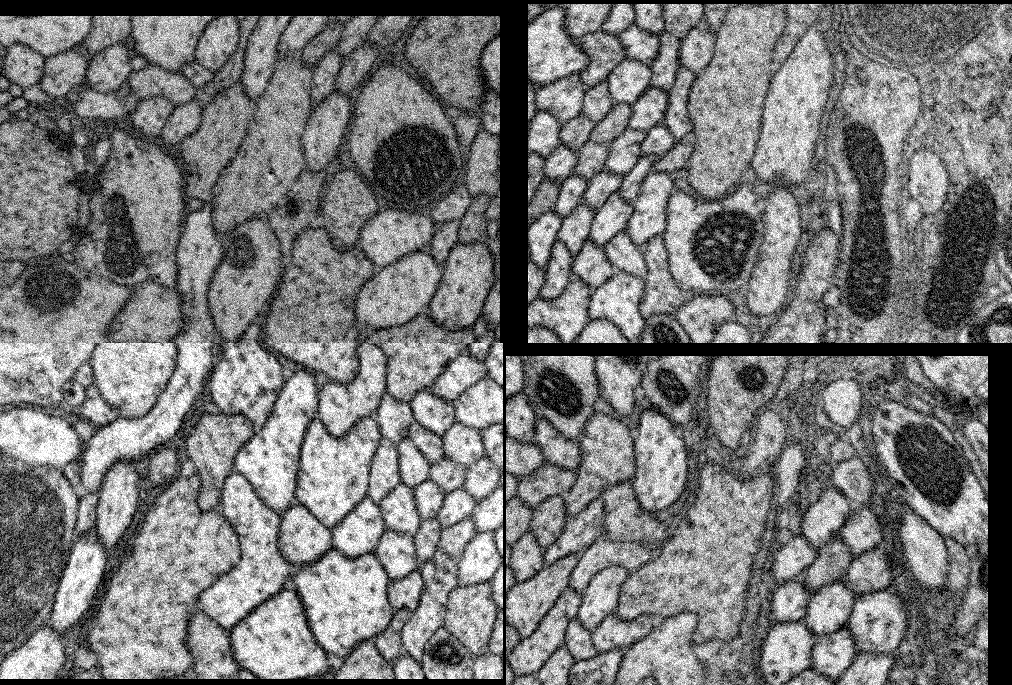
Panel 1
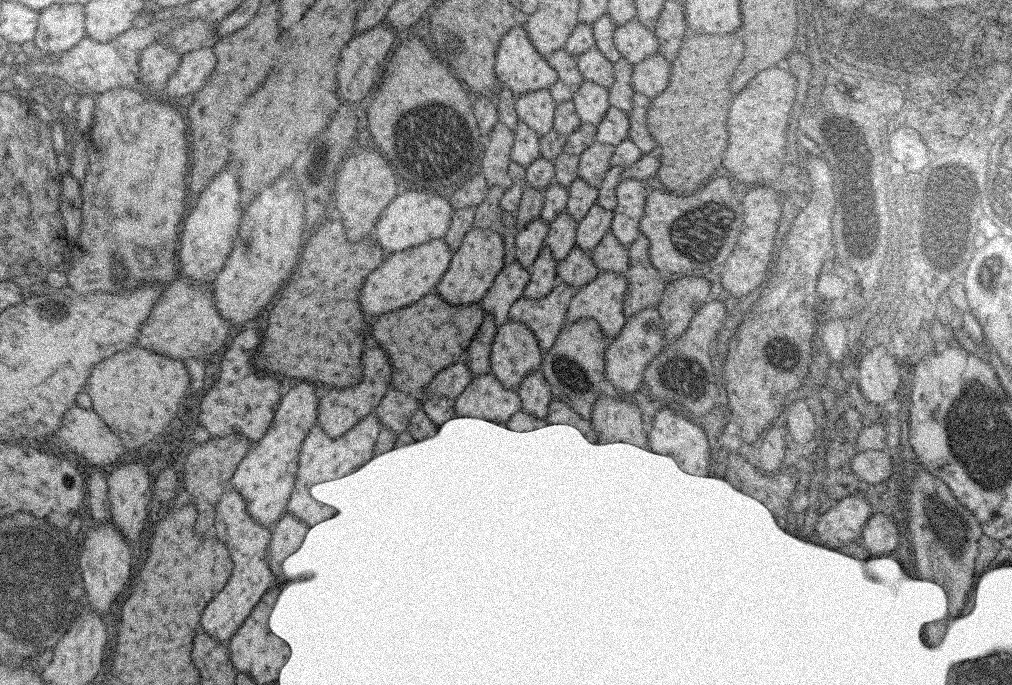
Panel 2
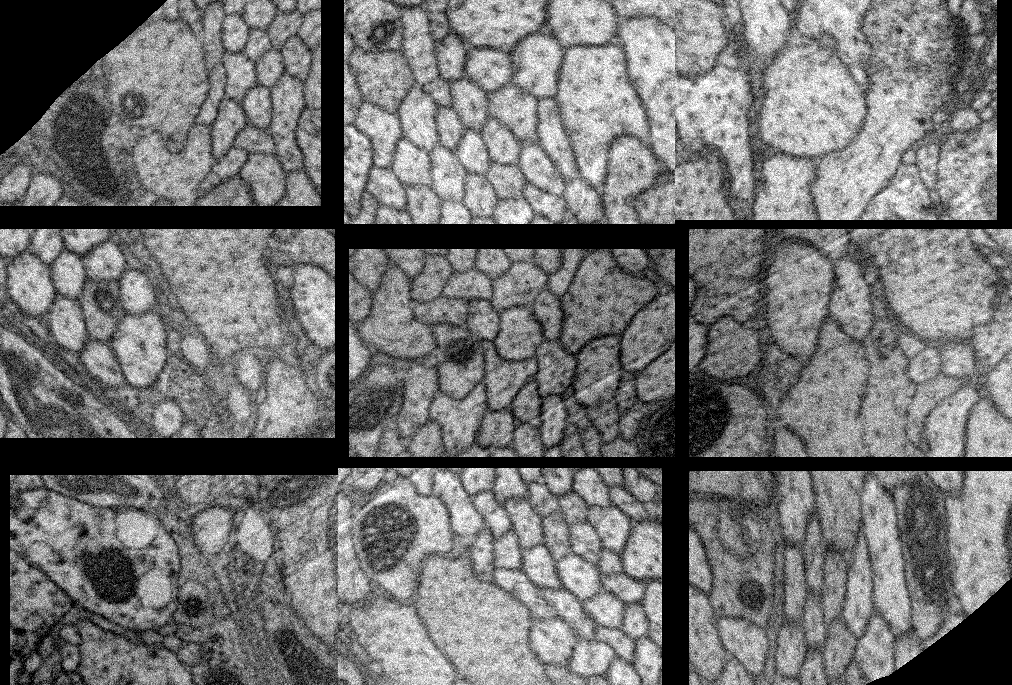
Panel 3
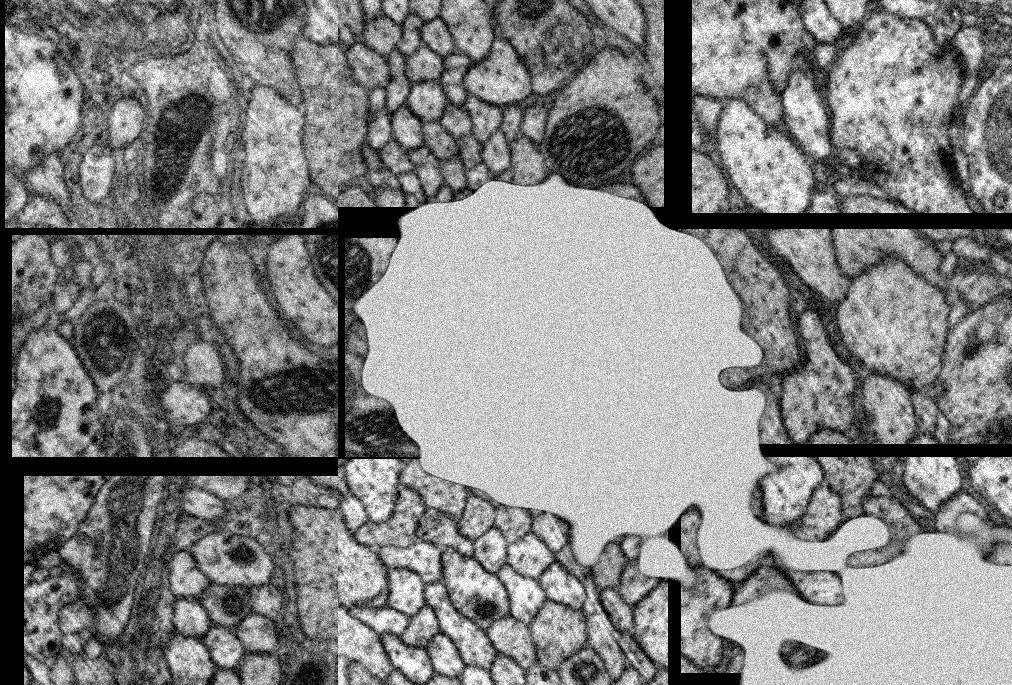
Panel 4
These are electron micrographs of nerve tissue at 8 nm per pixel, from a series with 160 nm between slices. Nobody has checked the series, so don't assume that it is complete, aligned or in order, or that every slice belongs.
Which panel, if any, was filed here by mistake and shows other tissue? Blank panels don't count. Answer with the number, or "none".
none

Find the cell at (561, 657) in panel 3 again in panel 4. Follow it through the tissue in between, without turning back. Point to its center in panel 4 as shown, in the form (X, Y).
(370, 71)

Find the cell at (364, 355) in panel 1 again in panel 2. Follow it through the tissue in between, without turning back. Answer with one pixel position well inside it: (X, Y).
(341, 410)

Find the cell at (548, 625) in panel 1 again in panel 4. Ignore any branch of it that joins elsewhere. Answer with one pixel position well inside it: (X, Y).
(475, 649)

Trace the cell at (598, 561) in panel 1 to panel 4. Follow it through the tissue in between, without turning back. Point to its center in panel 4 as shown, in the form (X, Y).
(425, 559)

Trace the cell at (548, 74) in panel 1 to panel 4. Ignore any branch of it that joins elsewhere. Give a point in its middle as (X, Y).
(501, 80)

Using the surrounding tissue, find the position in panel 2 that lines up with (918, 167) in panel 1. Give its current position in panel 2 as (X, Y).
(907, 148)

